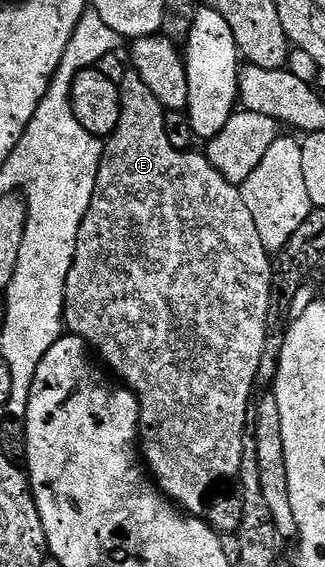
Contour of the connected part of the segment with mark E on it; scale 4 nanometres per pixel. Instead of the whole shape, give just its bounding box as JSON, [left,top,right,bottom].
[64,72,272,516]

